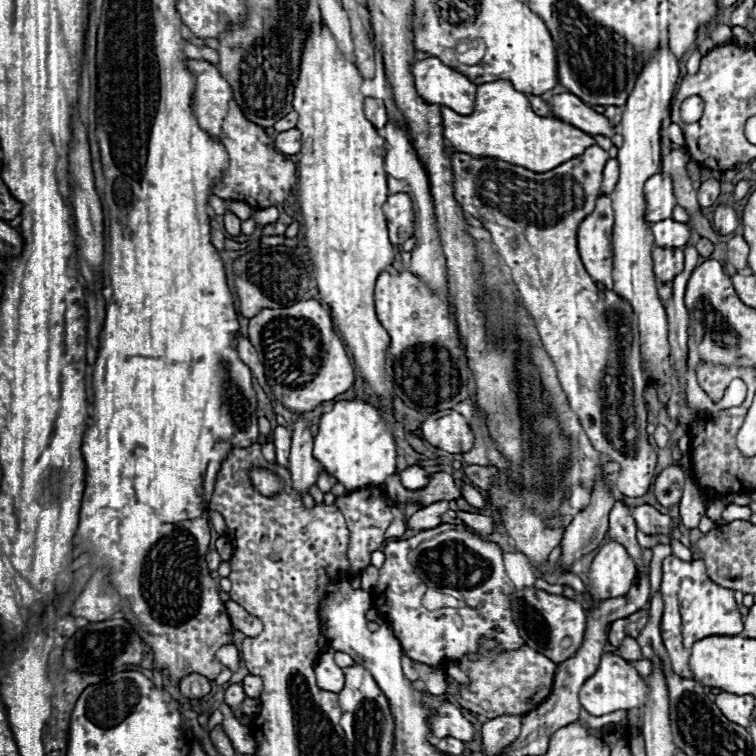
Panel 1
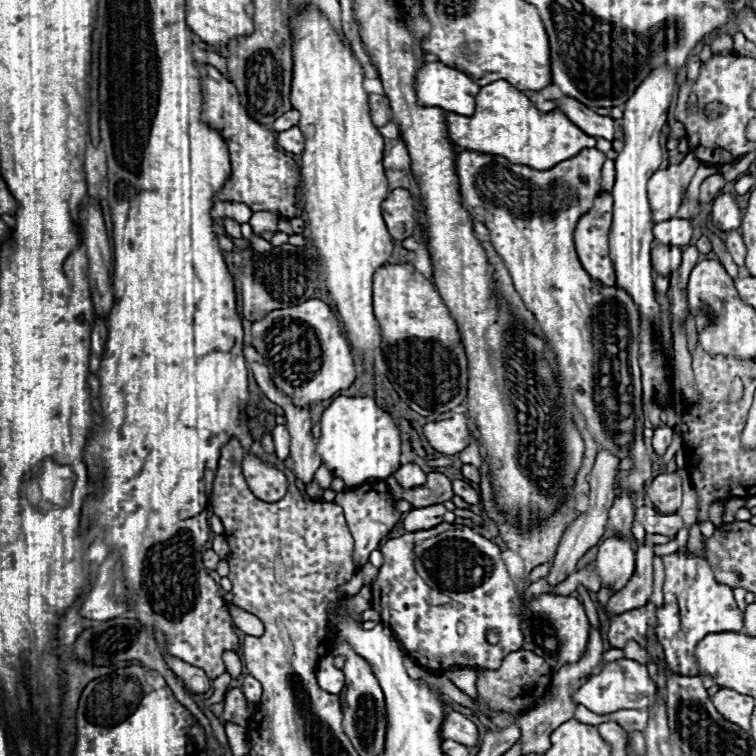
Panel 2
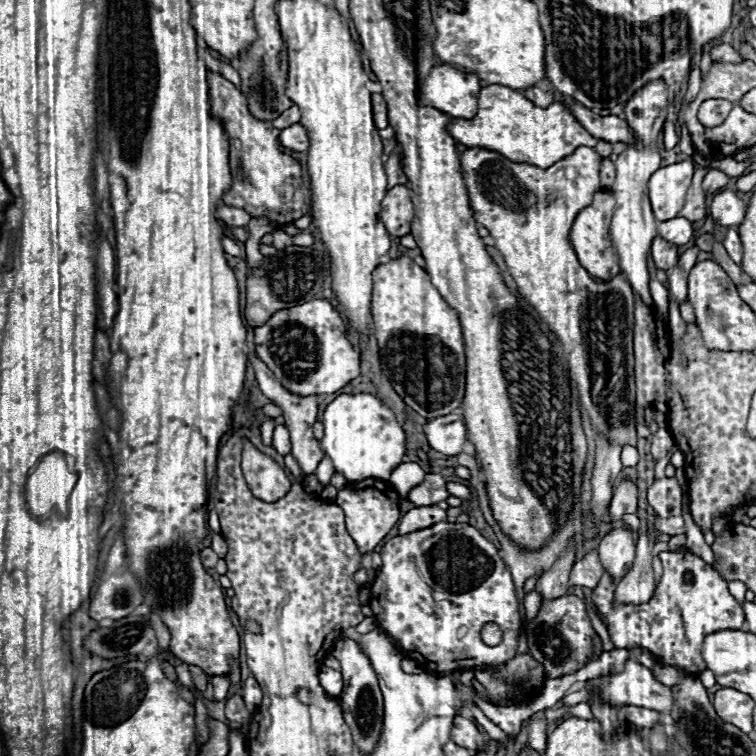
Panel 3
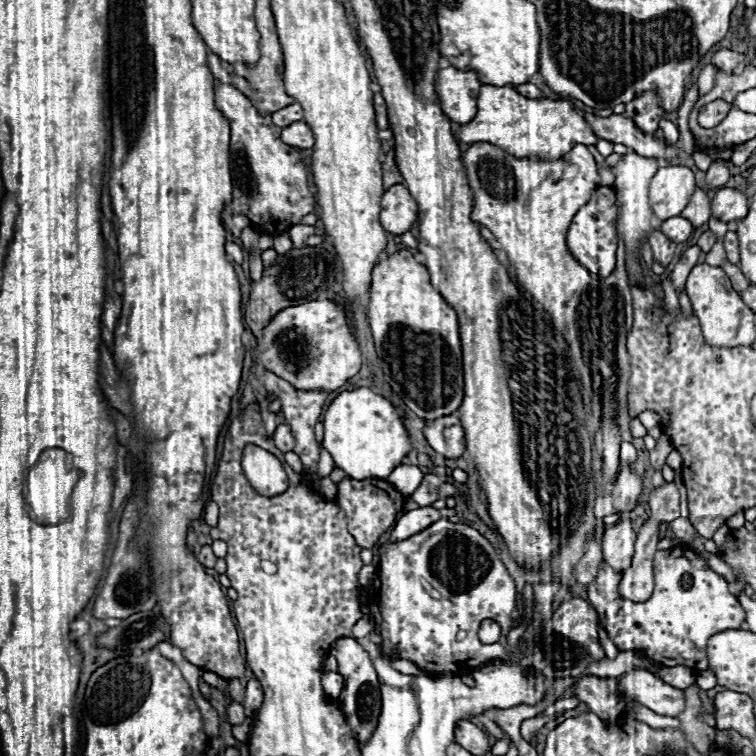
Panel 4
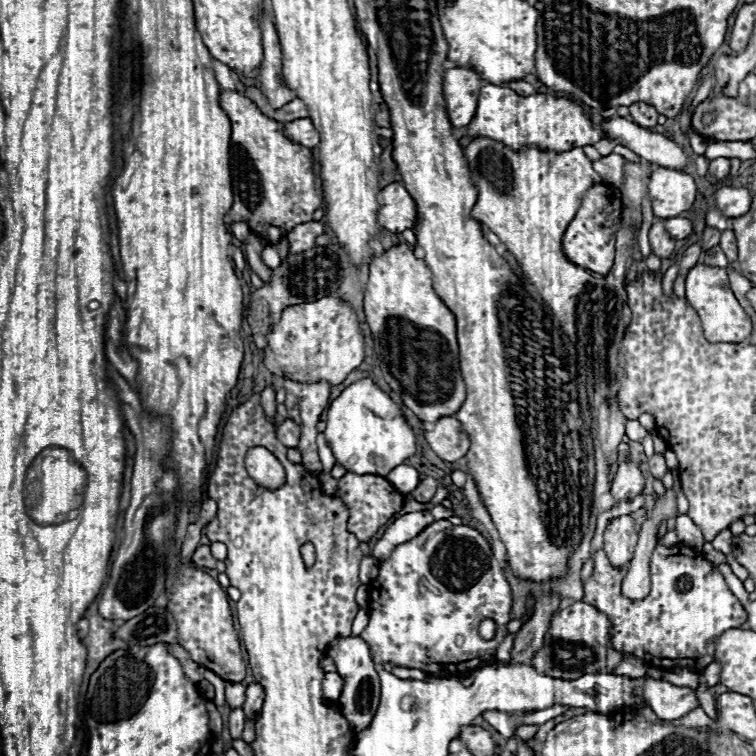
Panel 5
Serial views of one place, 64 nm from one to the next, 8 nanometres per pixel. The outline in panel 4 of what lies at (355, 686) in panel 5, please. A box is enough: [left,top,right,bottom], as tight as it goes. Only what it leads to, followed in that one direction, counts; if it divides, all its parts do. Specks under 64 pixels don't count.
[330,638,382,744]

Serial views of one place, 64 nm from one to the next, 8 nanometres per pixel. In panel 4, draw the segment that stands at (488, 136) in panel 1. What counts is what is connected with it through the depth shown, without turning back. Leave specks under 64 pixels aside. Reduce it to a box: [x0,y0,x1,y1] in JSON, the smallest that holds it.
[456,84,598,160]

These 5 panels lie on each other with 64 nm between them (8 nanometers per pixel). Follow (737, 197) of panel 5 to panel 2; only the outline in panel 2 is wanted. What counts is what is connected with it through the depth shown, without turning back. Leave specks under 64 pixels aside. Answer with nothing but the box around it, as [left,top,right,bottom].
[712,194,740,232]

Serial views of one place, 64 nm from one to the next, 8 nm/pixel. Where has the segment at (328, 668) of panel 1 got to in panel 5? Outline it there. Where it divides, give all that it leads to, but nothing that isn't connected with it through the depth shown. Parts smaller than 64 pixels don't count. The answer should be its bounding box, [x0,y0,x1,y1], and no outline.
[322,672,342,702]

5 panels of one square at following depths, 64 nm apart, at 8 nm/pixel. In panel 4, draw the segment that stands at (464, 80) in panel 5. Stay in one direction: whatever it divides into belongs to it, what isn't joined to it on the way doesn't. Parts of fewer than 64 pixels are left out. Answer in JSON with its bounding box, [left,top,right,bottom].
[434,66,482,124]

